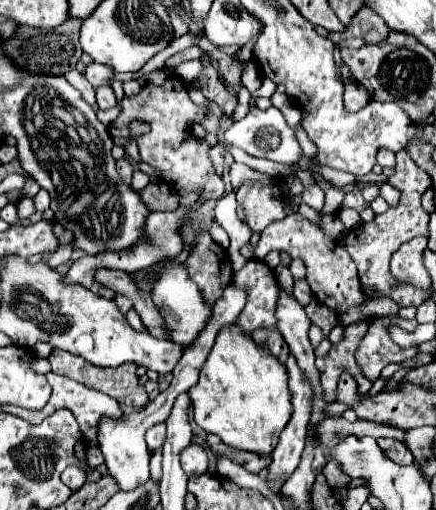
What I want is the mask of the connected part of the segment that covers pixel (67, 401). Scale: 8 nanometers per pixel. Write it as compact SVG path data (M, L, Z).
M48 372L46 378L48 378L48 384L52 386L52 396L50 396L48 404L40 410L38 416L40 418L48 416L60 408L70 410L76 416L84 438L90 444L96 446L96 426L98 426L100 416L110 416L110 418L122 416L120 404L114 398L110 398L108 394L92 390L76 380L58 376L54 372Z

